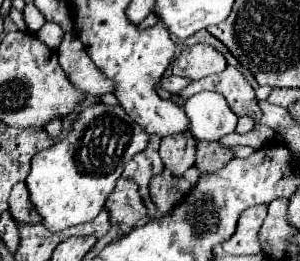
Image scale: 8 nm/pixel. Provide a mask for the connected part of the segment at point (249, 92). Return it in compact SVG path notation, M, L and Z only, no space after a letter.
M227 65L223 73L215 73L215 77L203 77L203 81L191 81L179 95L189 99L191 95L199 93L199 91L219 91L231 111L235 115L251 115L255 121L259 121L259 107L255 101L255 89L247 83L247 79L241 75L241 71L237 67Z

